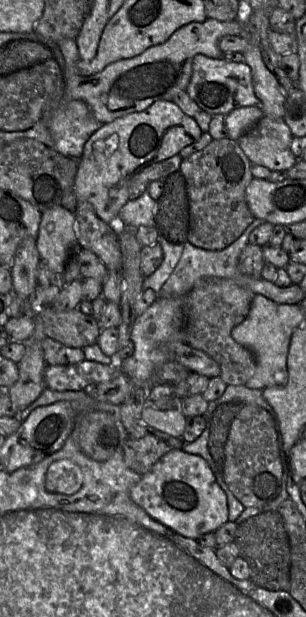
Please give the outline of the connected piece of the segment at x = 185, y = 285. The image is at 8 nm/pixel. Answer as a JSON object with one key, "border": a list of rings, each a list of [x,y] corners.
{"border":[[[254,219],[254,221],[246,228],[243,234],[234,241],[230,246],[219,251],[210,251],[195,247],[189,241],[185,243],[181,258],[173,270],[168,280],[162,286],[158,297],[174,298],[186,295],[194,286],[203,279],[207,278],[230,278],[234,279],[239,275],[238,261],[241,252],[249,243],[248,238],[252,231],[266,221],[262,219]]]}

